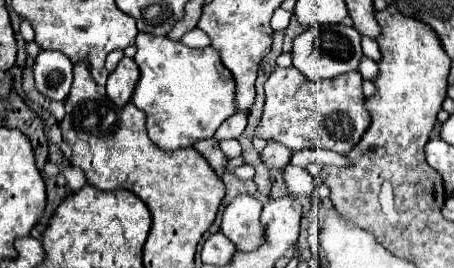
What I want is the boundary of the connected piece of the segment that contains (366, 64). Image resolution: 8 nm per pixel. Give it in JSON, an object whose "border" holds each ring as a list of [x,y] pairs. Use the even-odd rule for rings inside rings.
{"border":[[[365,56],[365,58],[361,60],[361,64],[359,64],[359,72],[363,74],[365,80],[375,80],[377,74],[379,74],[379,66],[377,66],[371,58]]]}

